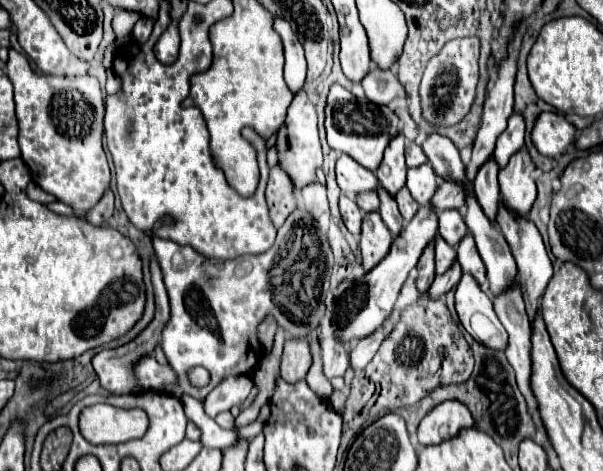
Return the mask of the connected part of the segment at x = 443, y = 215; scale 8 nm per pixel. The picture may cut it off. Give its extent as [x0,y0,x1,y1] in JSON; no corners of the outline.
[439,209,467,247]

